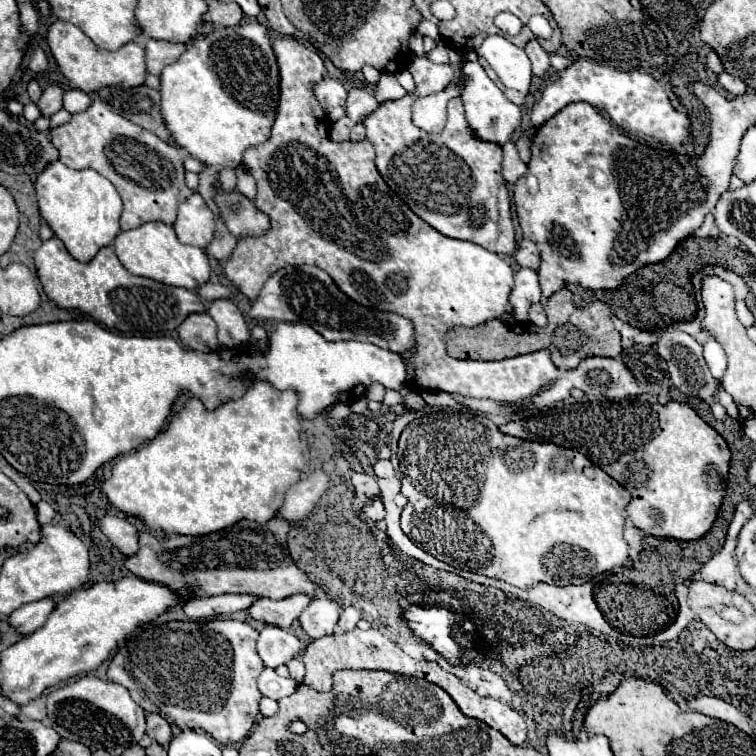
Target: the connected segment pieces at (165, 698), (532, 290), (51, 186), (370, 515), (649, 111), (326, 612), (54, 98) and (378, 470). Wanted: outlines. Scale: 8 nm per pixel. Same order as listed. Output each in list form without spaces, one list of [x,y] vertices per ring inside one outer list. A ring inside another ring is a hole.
[[[174,620],[160,626],[148,626],[116,652],[108,666],[108,680],[122,684],[130,692],[132,700],[146,712],[160,714],[180,728],[200,728],[222,746],[230,746],[248,736],[262,698],[256,678],[264,664],[256,652],[256,638],[258,630],[248,622],[238,620]]]
[[[520,268],[514,278],[514,288],[510,294],[510,304],[514,308],[516,322],[526,322],[530,304],[540,300],[542,300],[542,294],[538,284],[538,274],[530,268]]]
[[[56,160],[38,174],[34,186],[40,216],[78,262],[90,262],[96,252],[112,244],[112,240],[120,232],[118,218],[122,212],[122,200],[110,180],[96,170],[72,170]]]
[[[374,498],[374,500],[370,502],[370,506],[366,506],[366,518],[368,518],[368,520],[374,520],[374,522],[384,520],[384,506],[382,506],[380,498]]]
[[[580,58],[572,62],[566,70],[562,70],[556,82],[544,88],[542,98],[530,110],[530,122],[538,128],[572,102],[592,104],[594,108],[608,114],[608,118],[616,126],[620,126],[626,136],[640,142],[648,142],[648,144],[660,142],[676,148],[690,138],[688,116],[676,112],[668,100],[668,94],[662,90],[662,86],[650,74],[644,74],[638,70],[620,72],[606,64],[596,64],[592,60]]]
[[[318,596],[314,598],[300,614],[300,626],[308,638],[316,640],[328,634],[334,634],[334,628],[338,624],[342,606],[332,600],[330,596]]]
[[[48,86],[42,92],[36,106],[38,106],[42,116],[52,116],[54,112],[58,112],[62,108],[62,90],[58,86]]]
[[[378,460],[374,464],[374,474],[378,478],[392,478],[394,476],[394,468],[392,468],[392,462],[390,460]]]

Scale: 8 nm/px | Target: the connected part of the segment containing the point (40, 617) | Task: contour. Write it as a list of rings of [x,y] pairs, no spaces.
[[[44,598],[44,600],[38,600],[38,602],[30,602],[30,604],[24,604],[18,610],[14,610],[8,616],[8,624],[18,634],[28,636],[28,634],[38,630],[46,622],[46,618],[48,618],[48,614],[52,610],[54,610],[54,602],[50,598]]]

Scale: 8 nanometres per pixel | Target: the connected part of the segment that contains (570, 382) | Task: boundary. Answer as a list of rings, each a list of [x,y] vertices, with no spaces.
[[[592,356],[592,358],[586,358],[580,362],[578,368],[574,370],[562,370],[558,380],[548,388],[544,390],[542,394],[538,396],[532,396],[528,398],[528,410],[536,410],[536,408],[544,408],[548,404],[554,404],[554,402],[560,402],[564,400],[572,388],[580,388],[582,392],[586,394],[594,394],[594,396],[603,396],[608,400],[620,401],[630,397],[637,397],[640,394],[640,386],[636,384],[632,372],[626,368],[626,364],[620,360],[620,358],[600,358],[600,356]]]

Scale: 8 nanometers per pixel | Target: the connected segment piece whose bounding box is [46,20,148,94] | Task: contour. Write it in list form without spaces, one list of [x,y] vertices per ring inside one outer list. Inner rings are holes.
[[[56,20],[48,34],[46,34],[46,42],[50,46],[50,52],[60,68],[60,72],[64,74],[64,78],[78,90],[92,94],[104,86],[120,86],[120,88],[134,88],[144,84],[146,78],[146,62],[144,62],[144,48],[136,42],[128,42],[124,44],[120,50],[104,50],[98,48],[78,26],[64,22],[64,20]]]

